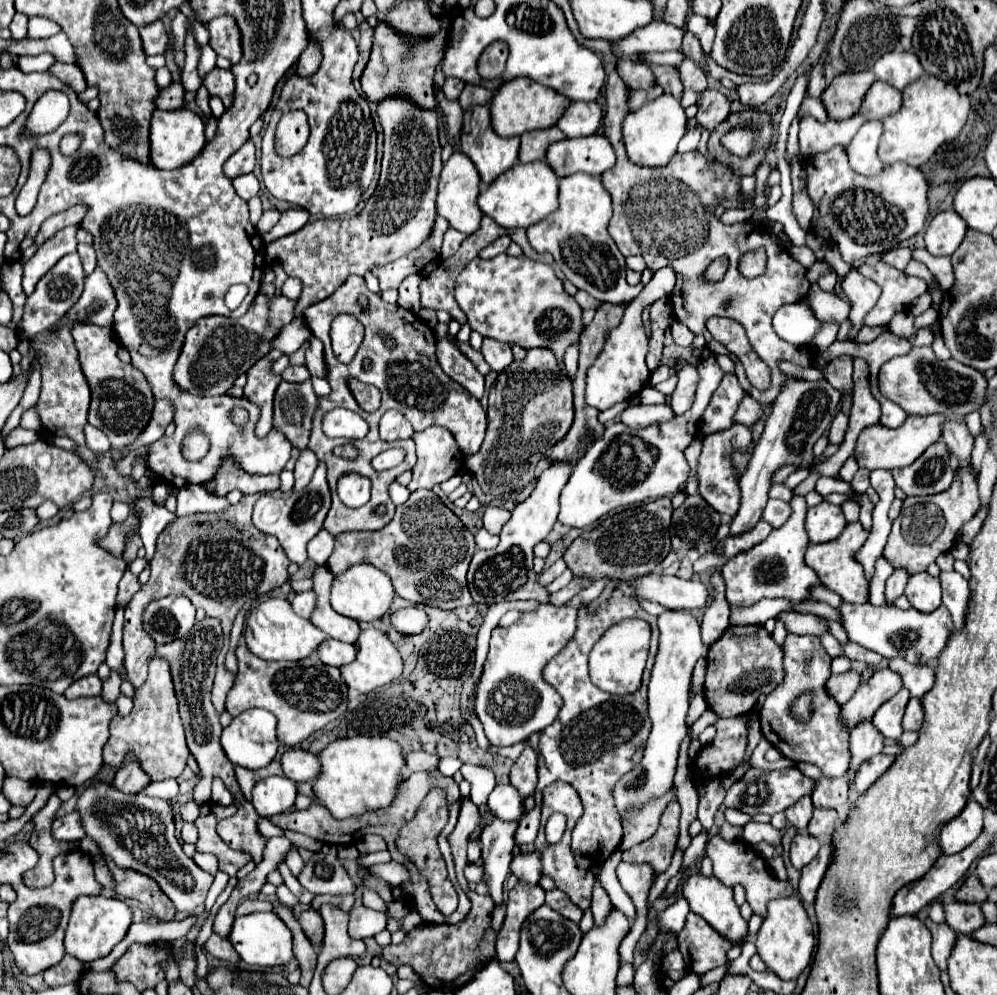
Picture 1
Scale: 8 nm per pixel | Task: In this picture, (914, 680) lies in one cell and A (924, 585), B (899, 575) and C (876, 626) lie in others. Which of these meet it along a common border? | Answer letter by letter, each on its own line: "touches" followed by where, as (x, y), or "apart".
A: apart
B: apart
C: touches (909, 662)

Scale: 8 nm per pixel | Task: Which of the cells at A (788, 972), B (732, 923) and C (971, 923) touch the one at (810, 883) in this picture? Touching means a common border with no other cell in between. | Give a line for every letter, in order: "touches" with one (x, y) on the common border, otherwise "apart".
A: touches (799, 898)
B: apart
C: apart

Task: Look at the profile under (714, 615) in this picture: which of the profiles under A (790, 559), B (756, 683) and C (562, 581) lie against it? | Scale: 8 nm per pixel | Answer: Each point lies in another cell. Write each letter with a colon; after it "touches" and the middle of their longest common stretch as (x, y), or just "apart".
A: touches (724, 587)
B: touches (720, 637)
C: apart

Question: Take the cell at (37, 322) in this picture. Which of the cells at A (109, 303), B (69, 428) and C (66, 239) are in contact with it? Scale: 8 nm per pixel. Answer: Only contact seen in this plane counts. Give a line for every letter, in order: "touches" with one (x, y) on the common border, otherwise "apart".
A: touches (76, 301)
B: touches (44, 329)
C: touches (50, 269)

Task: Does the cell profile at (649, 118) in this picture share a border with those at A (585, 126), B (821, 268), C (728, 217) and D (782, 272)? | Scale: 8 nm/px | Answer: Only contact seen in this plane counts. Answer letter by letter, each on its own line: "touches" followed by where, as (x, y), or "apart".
A: apart
B: apart
C: apart
D: touches (628, 157)

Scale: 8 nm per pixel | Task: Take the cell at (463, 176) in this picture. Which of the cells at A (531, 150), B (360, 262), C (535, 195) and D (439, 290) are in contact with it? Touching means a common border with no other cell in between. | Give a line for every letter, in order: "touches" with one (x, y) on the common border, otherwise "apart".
A: apart
B: touches (437, 189)
C: touches (477, 202)
D: touches (477, 228)

